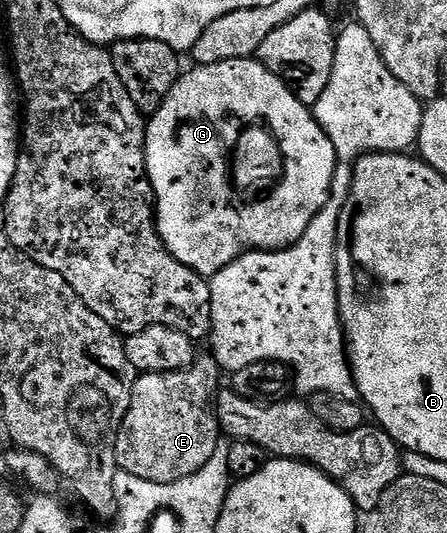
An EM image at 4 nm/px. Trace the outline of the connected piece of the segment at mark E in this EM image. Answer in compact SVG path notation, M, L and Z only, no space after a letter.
M196 355L195 362L188 368L176 372L145 372L136 379L129 410L117 434L118 471L133 474L133 478L141 478L145 482L172 484L197 474L197 470L201 470L201 466L220 451L221 429L213 401L220 387L218 376L221 376L221 369L214 355L206 355Z

